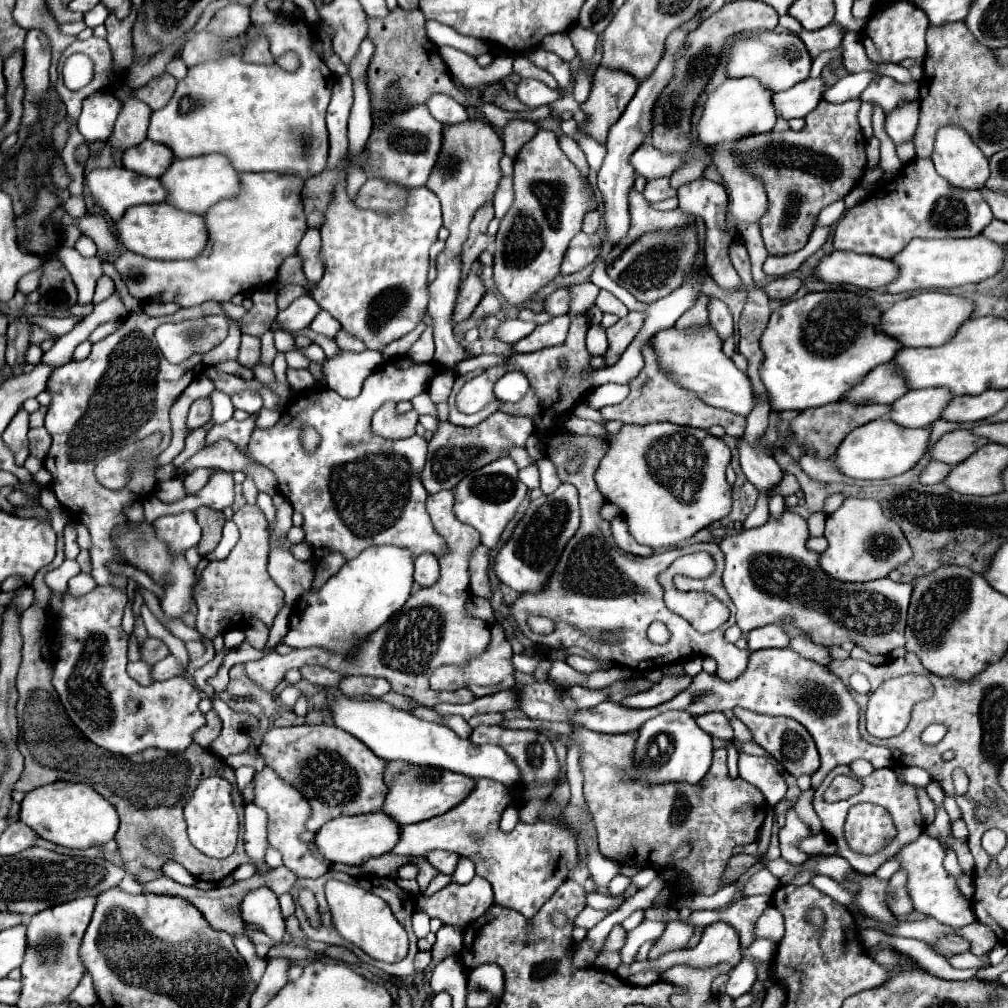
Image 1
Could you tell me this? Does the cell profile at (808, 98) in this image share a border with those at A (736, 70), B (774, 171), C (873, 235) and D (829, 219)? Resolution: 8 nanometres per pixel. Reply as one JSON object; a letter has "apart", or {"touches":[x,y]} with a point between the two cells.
{"A":{"touches":[790,87]},"B":{"touches":[812,109]},"C":"apart","D":"apart"}

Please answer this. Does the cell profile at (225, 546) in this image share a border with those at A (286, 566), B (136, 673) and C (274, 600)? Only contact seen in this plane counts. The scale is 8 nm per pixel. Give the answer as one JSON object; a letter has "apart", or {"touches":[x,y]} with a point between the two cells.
{"A":"apart","B":"apart","C":{"touches":[234,546]}}

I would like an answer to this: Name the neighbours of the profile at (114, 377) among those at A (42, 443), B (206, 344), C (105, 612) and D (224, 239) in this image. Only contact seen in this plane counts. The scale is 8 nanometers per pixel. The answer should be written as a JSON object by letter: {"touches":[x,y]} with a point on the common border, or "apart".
{"A":{"touches":[51,440]},"B":{"touches":[176,322]},"C":{"touches":[111,587]},"D":{"touches":[201,303]}}

